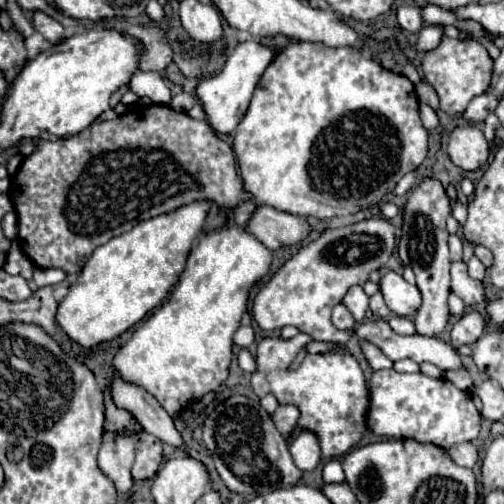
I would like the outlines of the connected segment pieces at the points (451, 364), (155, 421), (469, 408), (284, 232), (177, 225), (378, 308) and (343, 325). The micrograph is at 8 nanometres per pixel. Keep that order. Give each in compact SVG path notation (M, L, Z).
M365 320L365 322L361 322L361 324L357 326L355 334L357 334L359 340L369 340L369 342L373 342L375 346L379 346L379 348L383 350L383 354L389 356L391 360L411 358L411 360L415 360L417 364L421 364L421 362L431 362L431 364L435 364L435 366L437 366L439 370L443 370L443 372L463 368L461 356L457 354L457 350L455 350L449 342L445 342L445 340L441 340L441 338L435 338L435 336L419 336L419 334L417 334L417 336L399 336L399 334L395 334L395 332L389 328L389 324L387 324L385 320Z
M119 376L113 378L111 386L111 398L117 408L129 410L137 422L143 424L145 432L157 436L161 442L167 442L175 448L185 450L185 442L181 440L179 432L175 430L173 418L163 410L163 406L141 386L121 380Z
M379 370L371 376L371 406L367 424L377 436L415 438L419 442L451 448L459 442L475 440L481 430L481 416L469 392L459 390L445 378L429 378L421 372L399 374L395 370Z
M259 206L247 230L269 250L279 250L303 242L311 232L311 226L301 216L277 212L271 206Z
M209 200L191 202L169 214L139 222L129 232L99 246L57 310L57 322L69 338L91 348L123 334L157 308L179 282L189 250L203 232L209 208Z
M375 292L371 296L371 310L373 310L373 316L375 318L389 318L391 316L391 310L385 306L381 292Z
M337 304L333 308L333 318L331 320L333 320L333 326L339 328L339 330L347 330L347 328L353 328L357 324L353 314L345 308L345 304Z

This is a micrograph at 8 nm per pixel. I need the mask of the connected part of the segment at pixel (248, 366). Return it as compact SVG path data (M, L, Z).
M241 349L238 354L239 366L246 372L253 373L257 369L257 365L253 355L247 349Z

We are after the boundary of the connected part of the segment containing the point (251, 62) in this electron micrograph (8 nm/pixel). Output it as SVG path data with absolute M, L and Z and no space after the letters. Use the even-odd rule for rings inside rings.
M255 40L239 42L231 50L231 54L227 56L225 68L217 76L211 76L211 78L205 78L205 80L199 82L197 96L201 98L201 102L205 106L209 126L213 130L217 130L219 134L231 134L237 128L237 124L245 116L245 110L251 102L253 90L255 90L261 74L265 72L269 62L273 62L273 58L275 58L275 50L261 44L261 42L255 42Z

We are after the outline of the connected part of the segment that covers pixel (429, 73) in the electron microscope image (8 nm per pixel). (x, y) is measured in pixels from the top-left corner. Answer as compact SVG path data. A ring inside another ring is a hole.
M445 36L439 48L425 54L423 72L441 100L441 110L447 114L463 114L467 104L487 90L493 72L493 60L477 40L451 40Z

